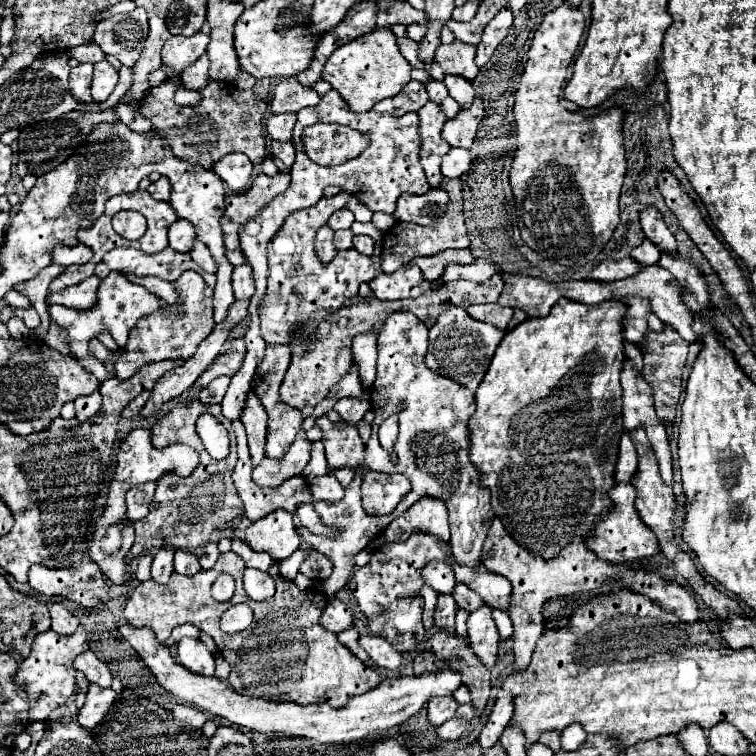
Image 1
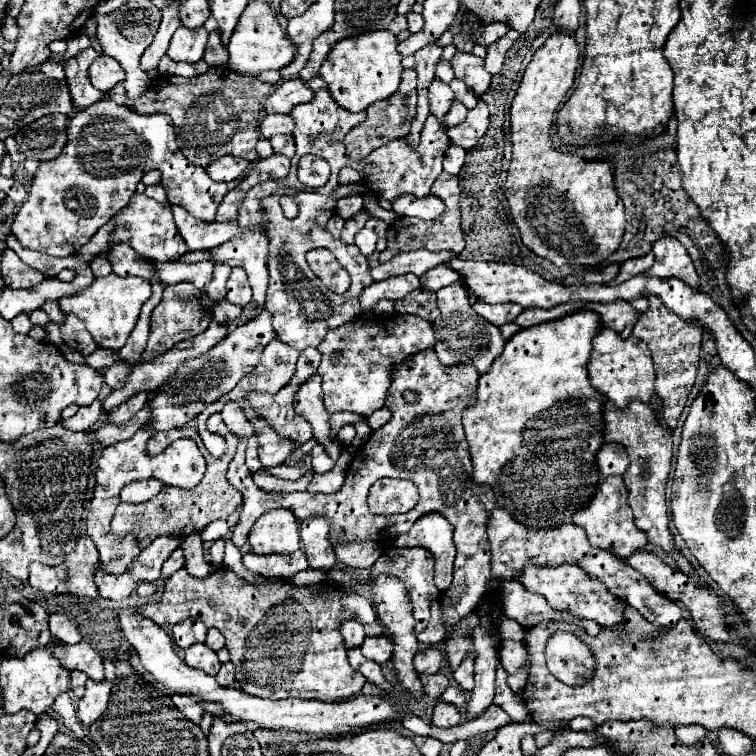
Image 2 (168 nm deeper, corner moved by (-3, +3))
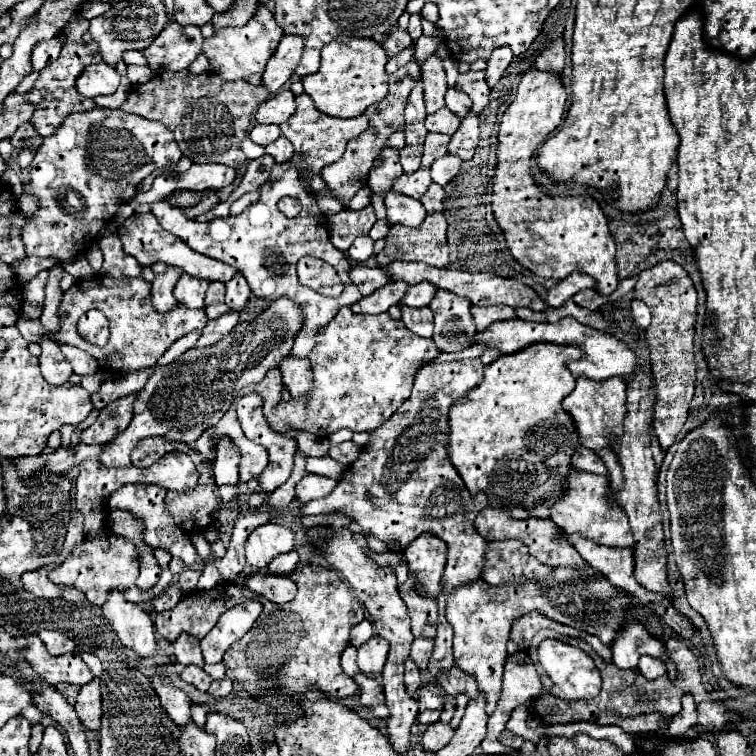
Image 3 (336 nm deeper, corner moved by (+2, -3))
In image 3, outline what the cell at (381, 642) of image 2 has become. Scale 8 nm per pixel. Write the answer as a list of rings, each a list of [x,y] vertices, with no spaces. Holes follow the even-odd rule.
[[[371,637],[365,645],[359,647],[357,653],[357,665],[365,675],[377,675],[383,671],[385,659],[387,659],[387,651],[389,651],[389,643],[385,643],[385,639],[381,637]]]

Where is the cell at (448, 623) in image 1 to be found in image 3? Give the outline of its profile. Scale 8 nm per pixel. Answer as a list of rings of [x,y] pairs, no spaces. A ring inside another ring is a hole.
[[[453,665],[447,671],[441,671],[441,675],[437,675],[437,683],[449,693],[449,695],[457,695],[457,693],[467,693],[469,699],[473,699],[473,695],[477,695],[477,681],[473,675],[461,671],[457,665]]]

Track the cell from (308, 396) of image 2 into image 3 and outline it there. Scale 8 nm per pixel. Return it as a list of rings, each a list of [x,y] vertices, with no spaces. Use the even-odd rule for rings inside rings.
[[[285,357],[285,363],[279,365],[281,373],[285,375],[285,387],[293,397],[305,395],[313,387],[313,369],[309,359],[291,359]]]

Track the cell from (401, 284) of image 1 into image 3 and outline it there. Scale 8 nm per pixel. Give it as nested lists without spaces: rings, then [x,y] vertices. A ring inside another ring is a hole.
[[[393,281],[393,283],[389,283],[389,287],[381,287],[375,293],[371,293],[369,297],[361,297],[357,303],[351,305],[351,309],[353,309],[353,313],[369,313],[369,315],[385,313],[391,305],[401,303],[407,287],[409,285],[403,281]]]

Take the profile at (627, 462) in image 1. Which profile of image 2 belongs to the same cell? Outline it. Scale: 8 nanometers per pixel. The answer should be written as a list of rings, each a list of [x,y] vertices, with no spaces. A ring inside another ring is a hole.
[[[606,443],[602,449],[598,449],[598,469],[604,477],[608,475],[622,475],[628,467],[628,453],[622,445]]]

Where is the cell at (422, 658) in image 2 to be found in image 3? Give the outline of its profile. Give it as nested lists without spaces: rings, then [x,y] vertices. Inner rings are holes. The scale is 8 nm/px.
[[[411,659],[405,661],[405,685],[407,685],[407,691],[411,695],[415,695],[417,687],[421,685],[421,671],[419,671],[419,667]]]

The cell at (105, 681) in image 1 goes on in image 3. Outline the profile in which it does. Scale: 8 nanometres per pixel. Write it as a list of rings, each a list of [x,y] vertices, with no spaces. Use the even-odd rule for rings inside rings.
[[[29,635],[29,651],[25,653],[25,659],[33,667],[33,671],[39,673],[49,685],[57,683],[85,685],[93,679],[93,673],[89,671],[79,653],[65,653],[53,657],[47,653],[45,645],[37,635]]]

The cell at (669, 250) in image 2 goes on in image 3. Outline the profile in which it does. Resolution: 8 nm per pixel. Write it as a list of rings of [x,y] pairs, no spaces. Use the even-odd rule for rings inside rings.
[[[661,261],[645,269],[633,289],[633,297],[651,309],[651,325],[645,329],[645,343],[649,349],[651,373],[655,383],[655,435],[667,451],[689,413],[689,403],[695,389],[695,321],[697,321],[697,291],[687,271],[673,261]]]

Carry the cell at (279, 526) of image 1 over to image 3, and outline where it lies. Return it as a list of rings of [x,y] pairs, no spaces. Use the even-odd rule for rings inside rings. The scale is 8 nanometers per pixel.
[[[265,523],[249,535],[245,549],[249,565],[255,569],[265,569],[273,557],[293,549],[293,531],[279,523]]]

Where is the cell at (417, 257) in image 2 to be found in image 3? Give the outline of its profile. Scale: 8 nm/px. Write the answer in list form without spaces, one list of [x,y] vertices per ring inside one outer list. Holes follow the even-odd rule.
[[[365,265],[353,267],[351,269],[351,279],[353,279],[353,283],[357,283],[361,295],[371,295],[379,287],[393,281],[393,277],[385,269],[381,269],[381,267],[371,269],[371,267],[365,267]]]

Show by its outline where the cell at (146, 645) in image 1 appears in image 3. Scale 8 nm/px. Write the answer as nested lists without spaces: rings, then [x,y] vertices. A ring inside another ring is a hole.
[[[111,591],[109,599],[103,605],[103,615],[109,619],[123,647],[133,649],[141,657],[155,655],[159,643],[155,639],[153,621],[149,619],[147,611],[135,603],[125,601],[119,591]]]

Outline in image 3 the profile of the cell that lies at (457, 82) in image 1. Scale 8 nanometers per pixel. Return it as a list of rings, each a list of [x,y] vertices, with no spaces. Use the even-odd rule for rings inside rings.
[[[449,87],[445,93],[445,105],[461,119],[471,111],[471,99],[463,91],[457,91],[453,87]]]

